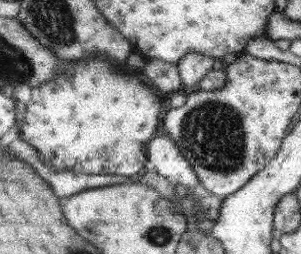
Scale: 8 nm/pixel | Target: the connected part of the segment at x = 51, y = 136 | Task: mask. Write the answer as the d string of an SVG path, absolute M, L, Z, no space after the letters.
M82 57L66 62L67 74L32 89L20 138L35 147L49 166L75 174L133 176L147 162L147 144L157 132L161 104L155 86L141 84L139 73L125 76L109 60Z

